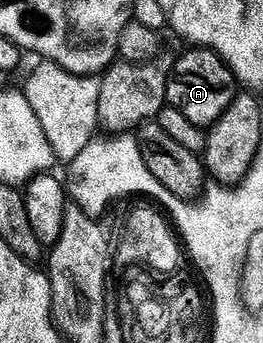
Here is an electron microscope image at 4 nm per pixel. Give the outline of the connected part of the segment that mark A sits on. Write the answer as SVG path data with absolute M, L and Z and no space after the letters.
M189 49L189 52L168 72L165 81L165 102L174 107L191 125L208 129L227 113L235 98L235 80L229 66L208 49Z

